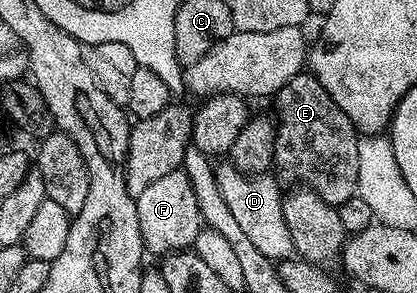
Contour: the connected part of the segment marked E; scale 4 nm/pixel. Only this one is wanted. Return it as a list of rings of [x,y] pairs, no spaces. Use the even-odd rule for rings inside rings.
[[[302,71],[274,95],[276,138],[274,169],[281,178],[313,189],[326,203],[339,207],[357,196],[358,143],[360,137],[351,119],[330,99],[326,87],[311,72]]]

